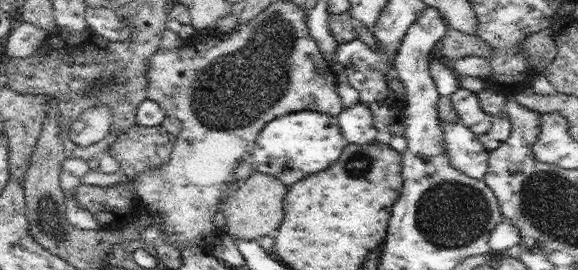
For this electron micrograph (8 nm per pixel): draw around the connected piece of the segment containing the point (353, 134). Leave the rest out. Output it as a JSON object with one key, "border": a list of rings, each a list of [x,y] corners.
{"border":[[[362,102],[352,107],[344,107],[337,115],[337,120],[342,135],[349,143],[368,145],[379,135],[371,109]]]}

